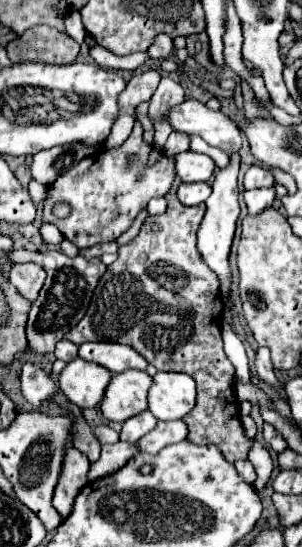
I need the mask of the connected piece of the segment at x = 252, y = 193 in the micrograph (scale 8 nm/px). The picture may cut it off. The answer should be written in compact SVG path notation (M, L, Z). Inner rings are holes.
M256 188L244 192L244 202L250 214L260 214L262 210L270 208L274 202L274 188Z

